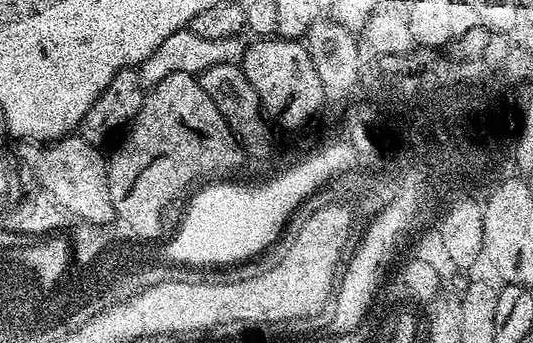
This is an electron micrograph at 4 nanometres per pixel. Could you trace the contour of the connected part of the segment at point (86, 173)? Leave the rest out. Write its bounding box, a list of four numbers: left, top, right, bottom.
[16,133,114,224]

